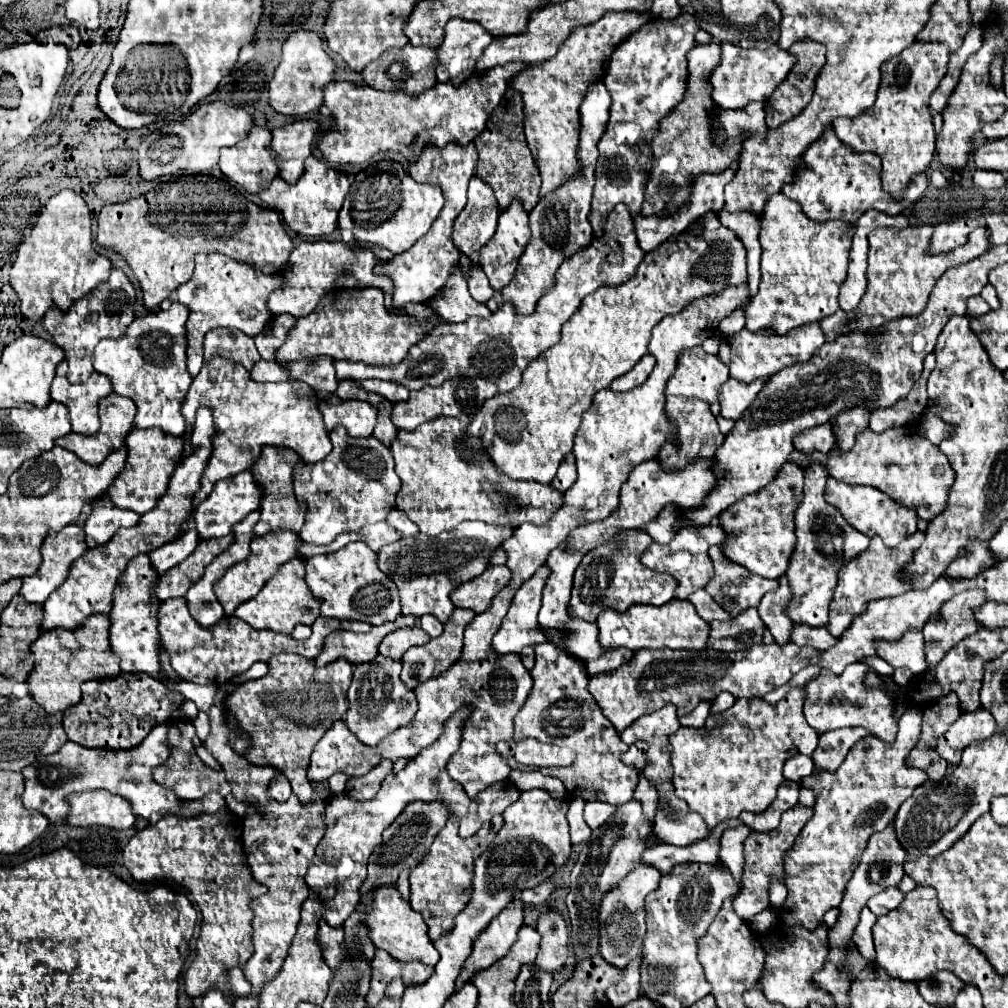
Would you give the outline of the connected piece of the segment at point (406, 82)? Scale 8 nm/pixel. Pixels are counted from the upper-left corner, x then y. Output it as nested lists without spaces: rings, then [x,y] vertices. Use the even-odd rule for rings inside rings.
[[[406,45],[402,49],[388,49],[380,55],[378,61],[370,63],[364,67],[362,71],[362,77],[366,81],[366,85],[374,87],[374,89],[380,89],[380,91],[406,91],[406,93],[422,93],[430,87],[434,87],[438,81],[436,81],[436,49],[430,49],[430,47],[414,47],[414,45]]]

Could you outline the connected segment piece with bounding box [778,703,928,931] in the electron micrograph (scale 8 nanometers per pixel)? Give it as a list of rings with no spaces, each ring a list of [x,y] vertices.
[[[912,703],[906,707],[892,745],[884,745],[884,741],[876,741],[876,737],[868,735],[848,751],[836,773],[820,771],[800,781],[802,787],[816,795],[816,803],[814,815],[784,857],[788,897],[778,911],[778,921],[784,927],[802,925],[812,931],[822,923],[828,909],[840,905],[868,837],[884,829],[912,791],[928,781],[928,775],[922,769],[908,767],[904,761],[919,741],[922,711],[922,707],[916,709]]]

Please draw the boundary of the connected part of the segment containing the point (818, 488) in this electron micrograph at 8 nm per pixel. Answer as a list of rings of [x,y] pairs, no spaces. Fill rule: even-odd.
[[[812,465],[812,469],[804,469],[804,501],[796,509],[796,553],[786,571],[788,585],[792,589],[792,599],[786,607],[786,615],[792,623],[808,625],[808,627],[826,627],[828,625],[828,607],[838,585],[838,569],[846,563],[846,559],[862,553],[870,539],[852,529],[840,511],[824,501],[824,487],[828,473],[824,473],[822,465]],[[836,525],[838,533],[832,533],[828,527]]]

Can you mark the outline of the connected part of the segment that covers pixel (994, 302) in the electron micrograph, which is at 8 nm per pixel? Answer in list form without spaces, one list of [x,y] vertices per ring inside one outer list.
[[[988,283],[984,289],[982,289],[982,293],[980,293],[980,297],[990,305],[990,309],[994,311],[994,309],[998,309],[1000,307],[1000,301],[998,301],[998,295],[996,295],[996,289]]]

